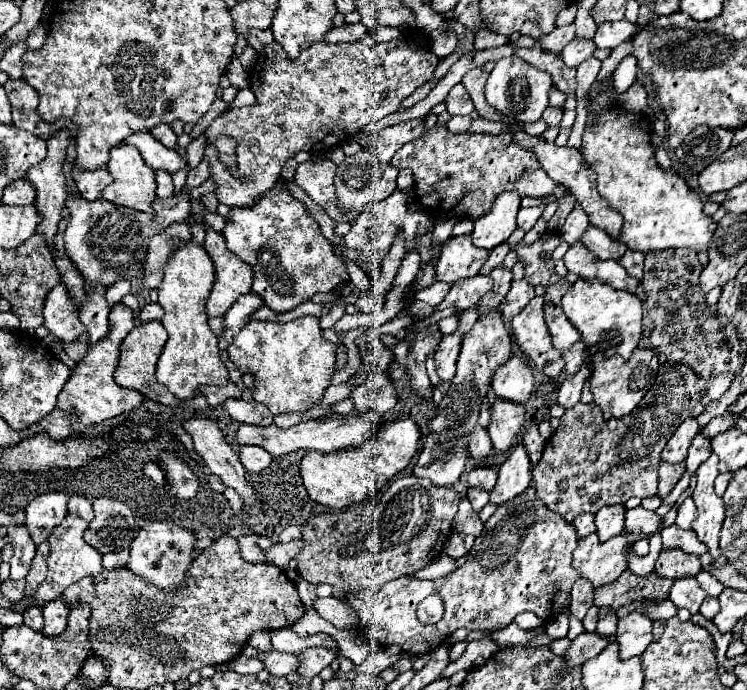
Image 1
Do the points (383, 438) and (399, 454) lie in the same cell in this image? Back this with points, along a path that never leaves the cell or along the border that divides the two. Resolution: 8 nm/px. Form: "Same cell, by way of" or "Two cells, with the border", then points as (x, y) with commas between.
Same cell, by way of (386, 449)

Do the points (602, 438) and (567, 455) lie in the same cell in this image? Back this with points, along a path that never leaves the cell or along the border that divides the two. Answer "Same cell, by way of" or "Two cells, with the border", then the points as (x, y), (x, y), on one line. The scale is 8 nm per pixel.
Same cell, by way of (577, 447)

